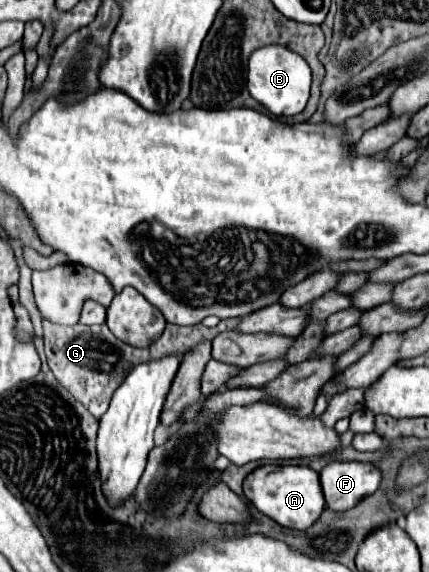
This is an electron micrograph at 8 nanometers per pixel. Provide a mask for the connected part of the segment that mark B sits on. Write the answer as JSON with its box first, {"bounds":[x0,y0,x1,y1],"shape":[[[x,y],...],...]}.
{"bounds":[247,45,311,115],"shape":[[[265,45],[251,53],[248,60],[247,89],[273,115],[301,113],[309,99],[309,85],[311,85],[311,69],[299,53],[283,45]]]}

